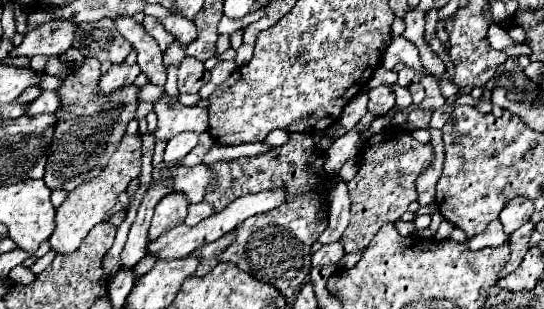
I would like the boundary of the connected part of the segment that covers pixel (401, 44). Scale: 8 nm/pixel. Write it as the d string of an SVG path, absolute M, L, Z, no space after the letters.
M396 37L387 51L382 55L380 61L380 67L387 69L387 65L393 65L402 61L406 67L412 67L414 71L420 71L422 69L422 63L420 63L420 53L416 49L416 45L412 41L406 41L402 37Z

